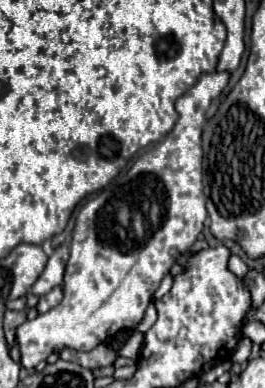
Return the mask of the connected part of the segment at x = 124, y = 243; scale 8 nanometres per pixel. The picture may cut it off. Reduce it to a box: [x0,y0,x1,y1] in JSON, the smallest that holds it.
[17,72,231,370]

